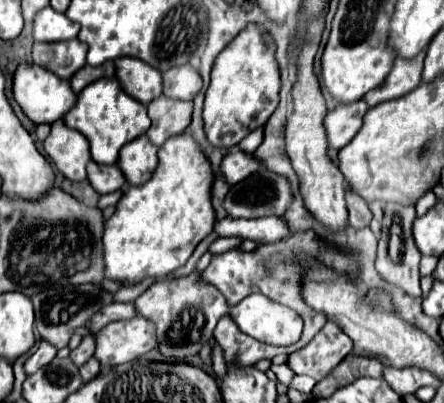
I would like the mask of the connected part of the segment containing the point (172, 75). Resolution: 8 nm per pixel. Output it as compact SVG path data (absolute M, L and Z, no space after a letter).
M173 67L163 73L163 95L169 99L193 101L201 89L201 75L191 67Z

